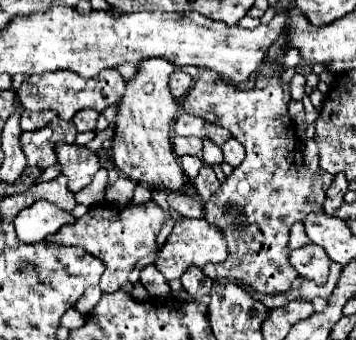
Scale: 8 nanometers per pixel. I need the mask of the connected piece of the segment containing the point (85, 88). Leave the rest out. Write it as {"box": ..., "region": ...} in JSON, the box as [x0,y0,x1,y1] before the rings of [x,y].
{"box":[17,69,125,121],"region":[[[105,69],[97,77],[83,79],[73,71],[53,71],[47,75],[29,75],[23,79],[21,87],[17,89],[19,101],[25,109],[29,111],[43,111],[43,109],[55,109],[61,119],[71,121],[73,115],[81,109],[95,109],[95,111],[105,111],[107,107],[115,105],[125,91],[125,83],[119,79],[117,81],[117,71],[115,69]]]}

